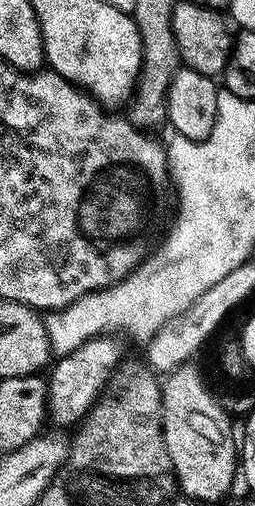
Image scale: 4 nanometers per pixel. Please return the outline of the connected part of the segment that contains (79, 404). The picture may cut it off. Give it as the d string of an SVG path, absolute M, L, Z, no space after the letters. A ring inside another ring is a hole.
M111 334L97 335L93 339L74 349L69 355L59 356L51 364L46 375L48 385L48 414L57 428L68 429L71 423L77 424L92 409L97 399L101 396L100 390L112 375L112 370L120 363L119 338ZM56 363L56 364L55 364ZM52 371L52 372L51 372Z

